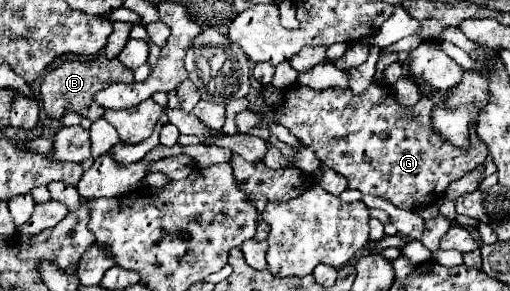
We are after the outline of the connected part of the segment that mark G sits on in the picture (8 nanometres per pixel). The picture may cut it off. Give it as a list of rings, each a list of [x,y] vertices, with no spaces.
[[[370,84],[364,96],[344,92],[344,90],[312,90],[306,86],[296,86],[294,90],[288,92],[284,104],[280,106],[282,114],[278,112],[278,122],[286,126],[304,146],[312,148],[324,166],[342,174],[348,180],[348,188],[360,190],[362,194],[380,196],[392,202],[396,208],[418,210],[426,204],[440,200],[450,182],[472,172],[488,156],[486,146],[476,138],[474,128],[470,128],[470,138],[472,138],[470,152],[462,152],[460,148],[446,144],[446,140],[434,134],[432,122],[430,122],[430,110],[432,106],[440,104],[442,98],[444,98],[444,92],[426,96],[416,104],[412,112],[408,112],[398,106],[390,86]]]

